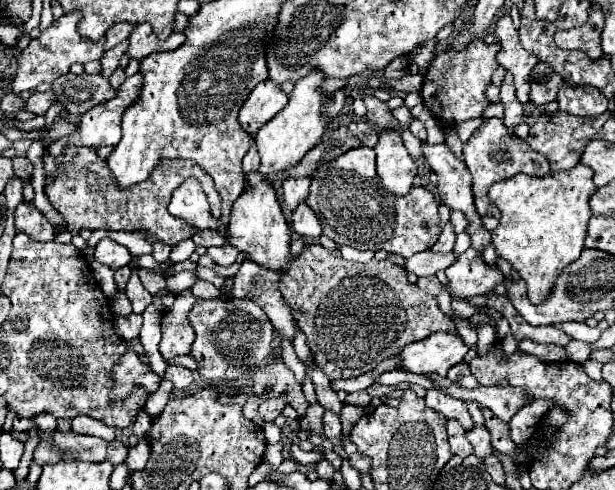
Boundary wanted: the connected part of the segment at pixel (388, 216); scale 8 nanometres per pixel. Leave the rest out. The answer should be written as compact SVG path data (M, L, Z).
M359 146L359 148L347 150L345 154L341 154L341 158L335 158L333 162L325 162L325 166L319 166L313 172L311 192L309 192L309 198L305 200L305 204L317 214L317 218L323 226L323 234L327 238L335 240L337 244L347 244L357 250L373 250L373 252L387 250L387 252L399 254L403 258L409 258L415 252L423 252L431 244L435 244L441 234L441 230L437 226L439 198L425 186L413 186L407 196L397 198L397 196L389 194L383 186L377 186L377 184L379 184L379 178L375 172L375 152L373 152L373 148Z

